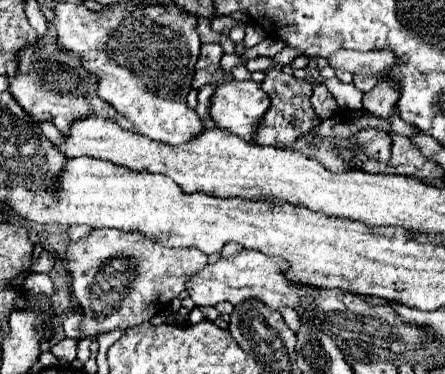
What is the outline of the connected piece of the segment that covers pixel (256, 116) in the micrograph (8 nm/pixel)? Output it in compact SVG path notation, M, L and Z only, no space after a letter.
M231 80L215 90L209 114L217 128L253 140L269 106L269 96L261 90L261 84L253 80Z

